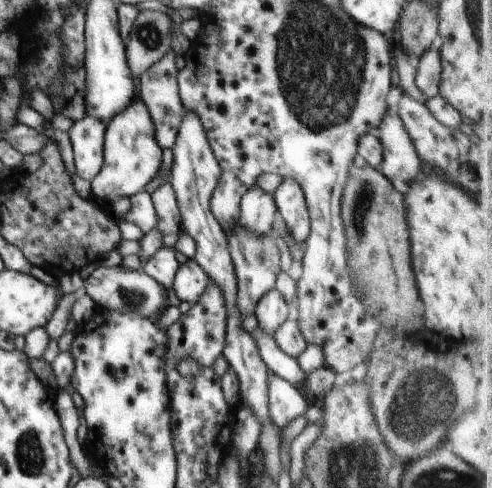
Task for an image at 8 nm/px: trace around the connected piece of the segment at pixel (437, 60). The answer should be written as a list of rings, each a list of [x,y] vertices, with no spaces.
[[[434,50],[425,51],[415,62],[415,83],[418,89],[428,96],[428,100],[439,94],[441,80],[441,56]]]

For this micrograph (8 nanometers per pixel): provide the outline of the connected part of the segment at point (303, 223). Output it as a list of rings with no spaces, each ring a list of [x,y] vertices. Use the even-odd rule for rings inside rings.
[[[286,178],[274,192],[277,213],[286,224],[290,238],[298,245],[307,242],[311,223],[302,188],[292,178]]]

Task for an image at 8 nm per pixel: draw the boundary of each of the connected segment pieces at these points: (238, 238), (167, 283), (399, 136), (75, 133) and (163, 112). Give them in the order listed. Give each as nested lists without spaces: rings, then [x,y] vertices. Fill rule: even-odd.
[[[238,224],[235,230],[228,234],[227,242],[237,279],[236,307],[240,315],[246,319],[255,313],[260,298],[271,290],[277,275],[282,271],[279,265],[280,253],[275,239],[270,234],[260,237],[243,230]]]
[[[162,246],[152,257],[146,262],[146,266],[142,270],[147,276],[154,278],[165,287],[170,306],[180,307],[181,301],[174,294],[174,278],[179,268],[178,260],[176,260],[172,247]]]
[[[387,108],[377,129],[383,149],[382,174],[389,180],[396,178],[410,184],[424,167],[402,120],[399,116],[392,116]]]
[[[90,116],[74,121],[68,130],[72,149],[74,149],[74,166],[76,176],[92,181],[103,166],[104,134],[106,122]]]
[[[173,34],[173,44],[176,45],[171,47],[171,50],[157,64],[154,64],[149,70],[146,70],[145,74],[140,76],[139,98],[149,112],[149,118],[153,123],[156,143],[162,150],[172,150],[175,146],[177,133],[186,112],[179,98],[179,89],[177,86],[178,69],[175,64],[175,54],[179,49],[174,36]]]

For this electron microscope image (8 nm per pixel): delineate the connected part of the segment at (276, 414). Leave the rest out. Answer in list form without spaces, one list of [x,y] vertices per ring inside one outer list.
[[[270,370],[267,374],[269,412],[272,422],[284,430],[289,423],[307,412],[307,396],[290,382],[279,378]]]

